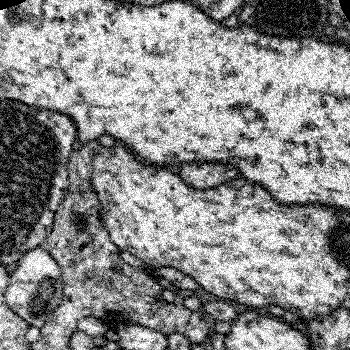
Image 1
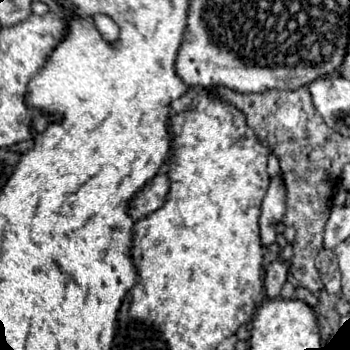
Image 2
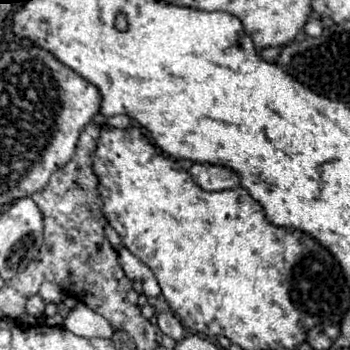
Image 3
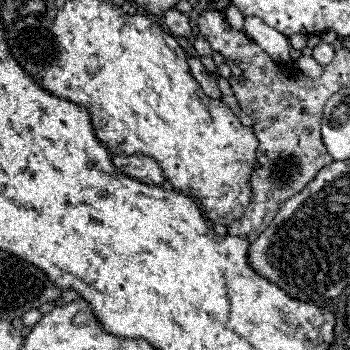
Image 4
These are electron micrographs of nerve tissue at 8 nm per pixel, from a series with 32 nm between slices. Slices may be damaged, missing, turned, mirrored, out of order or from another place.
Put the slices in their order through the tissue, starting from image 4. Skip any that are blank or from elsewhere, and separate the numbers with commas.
4, 1, 3, 2

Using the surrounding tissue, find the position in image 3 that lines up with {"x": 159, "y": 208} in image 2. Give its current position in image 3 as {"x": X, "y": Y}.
{"x": 213, "y": 191}

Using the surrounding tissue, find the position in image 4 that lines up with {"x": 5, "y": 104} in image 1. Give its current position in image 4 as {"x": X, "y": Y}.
{"x": 302, "y": 298}

